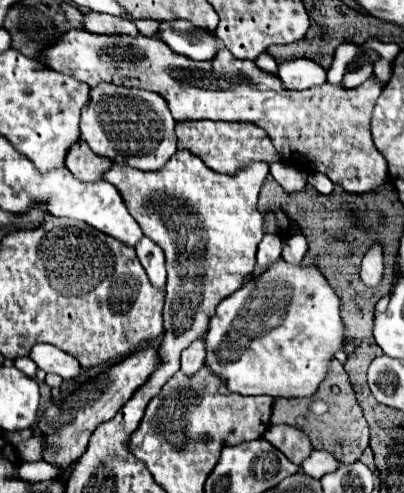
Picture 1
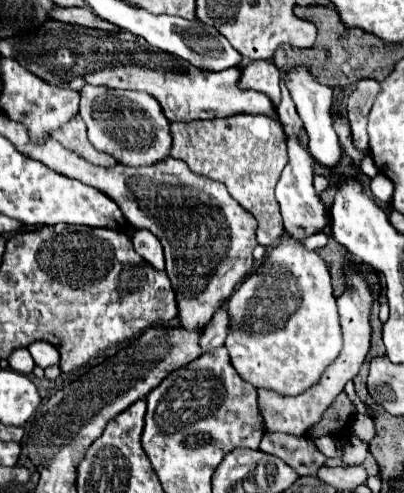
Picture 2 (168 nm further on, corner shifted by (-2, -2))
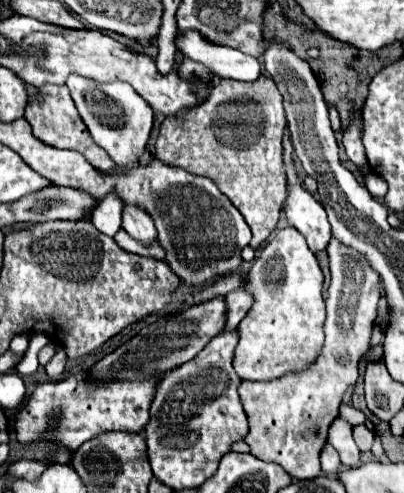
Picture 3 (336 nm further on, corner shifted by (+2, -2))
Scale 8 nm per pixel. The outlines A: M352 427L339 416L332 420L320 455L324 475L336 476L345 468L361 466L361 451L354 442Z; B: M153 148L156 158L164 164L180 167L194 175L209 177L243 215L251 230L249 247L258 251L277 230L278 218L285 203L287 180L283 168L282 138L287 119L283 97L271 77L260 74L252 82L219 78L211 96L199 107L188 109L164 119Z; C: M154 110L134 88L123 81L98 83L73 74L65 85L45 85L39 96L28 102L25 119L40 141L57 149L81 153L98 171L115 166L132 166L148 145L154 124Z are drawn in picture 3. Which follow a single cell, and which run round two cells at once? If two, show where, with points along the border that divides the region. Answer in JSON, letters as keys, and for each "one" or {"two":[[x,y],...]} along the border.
{"A":{"two":[[327,441],[338,454],[339,461],[344,468]]},"B":"one","C":{"two":[[66,84],[75,109],[85,124],[89,136],[110,157],[115,165]]}}

